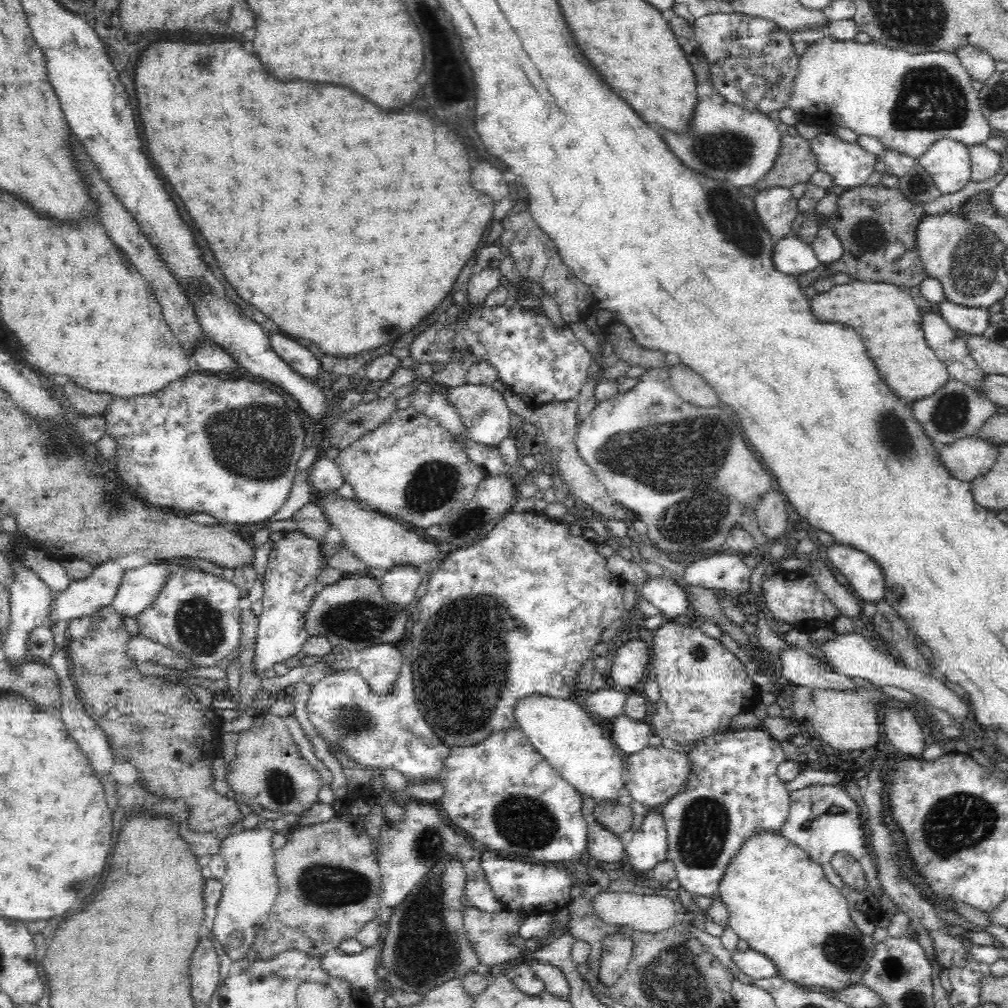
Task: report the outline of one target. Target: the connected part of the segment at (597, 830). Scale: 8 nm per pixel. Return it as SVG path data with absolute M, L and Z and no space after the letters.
M594 817L587 823L587 844L595 864L616 864L624 859L625 847L620 839L599 826Z

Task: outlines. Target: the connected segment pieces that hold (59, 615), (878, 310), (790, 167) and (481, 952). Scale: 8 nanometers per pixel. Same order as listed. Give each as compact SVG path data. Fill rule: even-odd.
M116 561L104 562L98 565L90 573L88 578L72 579L63 591L55 591L55 595L49 606L49 615L47 616L47 626L52 626L56 622L69 622L76 618L82 618L84 615L92 615L98 610L111 604L114 593L120 584L120 579L124 568Z
M852 279L848 284L835 284L826 294L818 294L818 296L811 298L810 306L812 314L821 323L844 323L854 328L866 344L868 354L870 354L874 366L878 368L880 376L887 383L887 386L892 388L892 392L896 396L900 396L902 400L906 398L910 402L916 402L932 397L949 384L951 377L947 372L947 367L926 342L926 335L920 326L922 313L918 301L910 296L907 289L887 282Z
M783 133L775 166L753 187L759 191L775 186L792 188L796 184L808 183L818 170L818 157L810 147L810 140Z
M467 907L462 910L462 920L467 933L466 938L480 964L502 965L520 958L522 951L506 942L505 936L519 935L520 926L526 917L504 910L492 915Z

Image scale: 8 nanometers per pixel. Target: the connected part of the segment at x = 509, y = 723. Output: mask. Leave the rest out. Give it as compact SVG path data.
M544 511L510 512L506 514L488 534L476 544L450 552L443 557L432 569L432 575L427 582L424 596L416 600L416 618L411 618L412 638L410 638L410 666L413 675L413 691L416 706L420 706L420 713L428 721L434 733L450 748L455 746L470 746L479 743L489 734L518 727L516 723L516 706L520 700L530 696L545 696L554 700L568 700L574 690L578 670L593 656L592 648L601 641L602 632L611 626L614 620L622 620L626 606L624 606L624 582L618 575L608 569L608 561L600 552L598 545L582 536L572 536L568 524L562 524L558 518L551 518Z

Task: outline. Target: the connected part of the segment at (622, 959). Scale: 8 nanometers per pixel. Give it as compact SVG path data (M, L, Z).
M616 932L608 934L604 937L601 946L601 966L599 970L599 980L604 987L615 988L618 983L618 978L626 970L628 963L633 962L634 939L630 938L628 934Z

